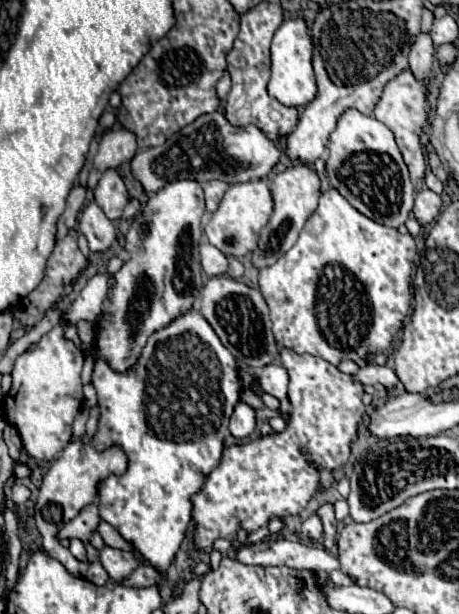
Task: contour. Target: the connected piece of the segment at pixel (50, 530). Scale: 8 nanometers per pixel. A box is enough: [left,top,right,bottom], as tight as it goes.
[34,438,126,576]

